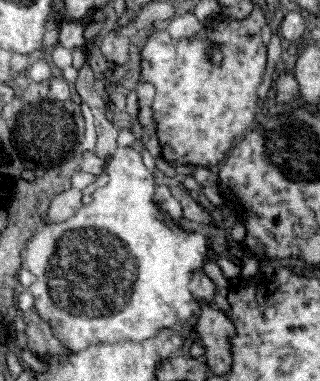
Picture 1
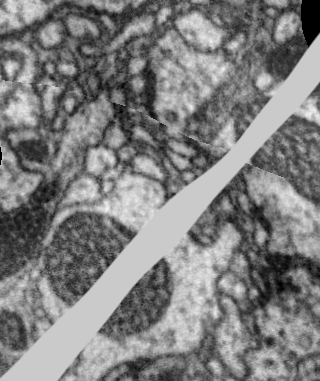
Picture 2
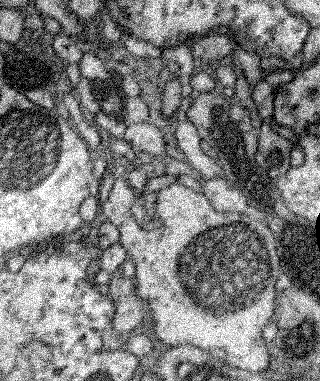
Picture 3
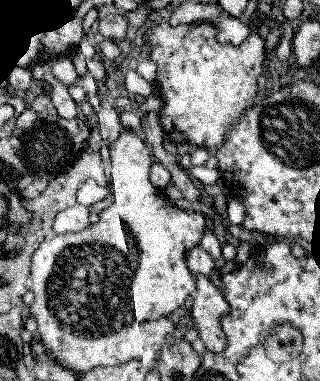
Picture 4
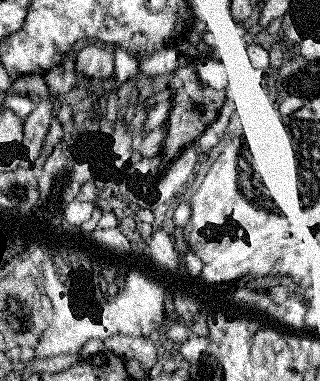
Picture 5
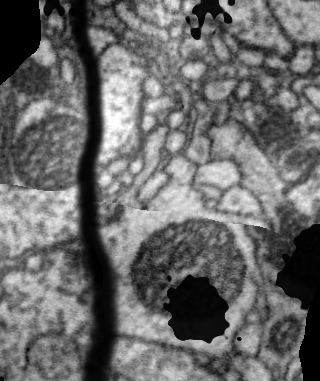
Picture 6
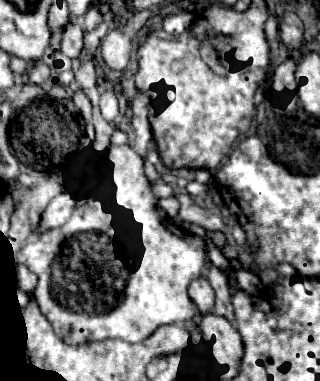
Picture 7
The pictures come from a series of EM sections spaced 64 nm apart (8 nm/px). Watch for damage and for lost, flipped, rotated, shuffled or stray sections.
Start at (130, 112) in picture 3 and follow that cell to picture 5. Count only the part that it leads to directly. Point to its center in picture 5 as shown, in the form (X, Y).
(154, 142)

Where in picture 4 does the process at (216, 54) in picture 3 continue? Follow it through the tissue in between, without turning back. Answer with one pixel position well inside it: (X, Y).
(113, 26)

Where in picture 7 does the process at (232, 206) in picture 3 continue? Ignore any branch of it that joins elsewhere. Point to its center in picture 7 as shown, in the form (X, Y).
(60, 211)

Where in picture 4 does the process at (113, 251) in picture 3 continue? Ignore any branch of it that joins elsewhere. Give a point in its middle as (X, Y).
(199, 262)

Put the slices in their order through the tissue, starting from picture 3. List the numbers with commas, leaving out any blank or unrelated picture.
3, 5, 2, 6, 4, 1, 7

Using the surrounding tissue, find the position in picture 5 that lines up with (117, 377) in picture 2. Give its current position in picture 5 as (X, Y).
(89, 349)

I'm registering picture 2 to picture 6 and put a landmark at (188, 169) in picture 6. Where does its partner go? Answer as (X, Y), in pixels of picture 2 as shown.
(120, 155)

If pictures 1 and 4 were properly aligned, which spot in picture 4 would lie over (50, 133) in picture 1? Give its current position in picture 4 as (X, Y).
(52, 151)

